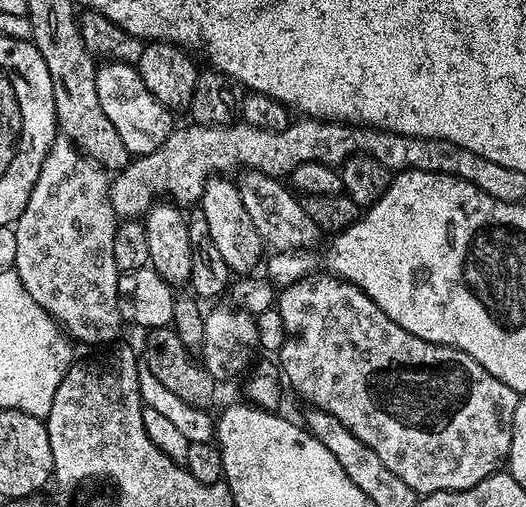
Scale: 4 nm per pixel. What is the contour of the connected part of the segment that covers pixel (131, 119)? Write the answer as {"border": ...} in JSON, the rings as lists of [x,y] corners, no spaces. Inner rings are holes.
{"border":[[[101,62],[96,69],[96,84],[98,102],[102,104],[106,117],[110,117],[118,137],[122,137],[122,145],[126,145],[129,156],[154,153],[154,149],[158,149],[158,145],[170,137],[174,130],[173,112],[161,105],[150,89],[146,89],[133,64]]]}

